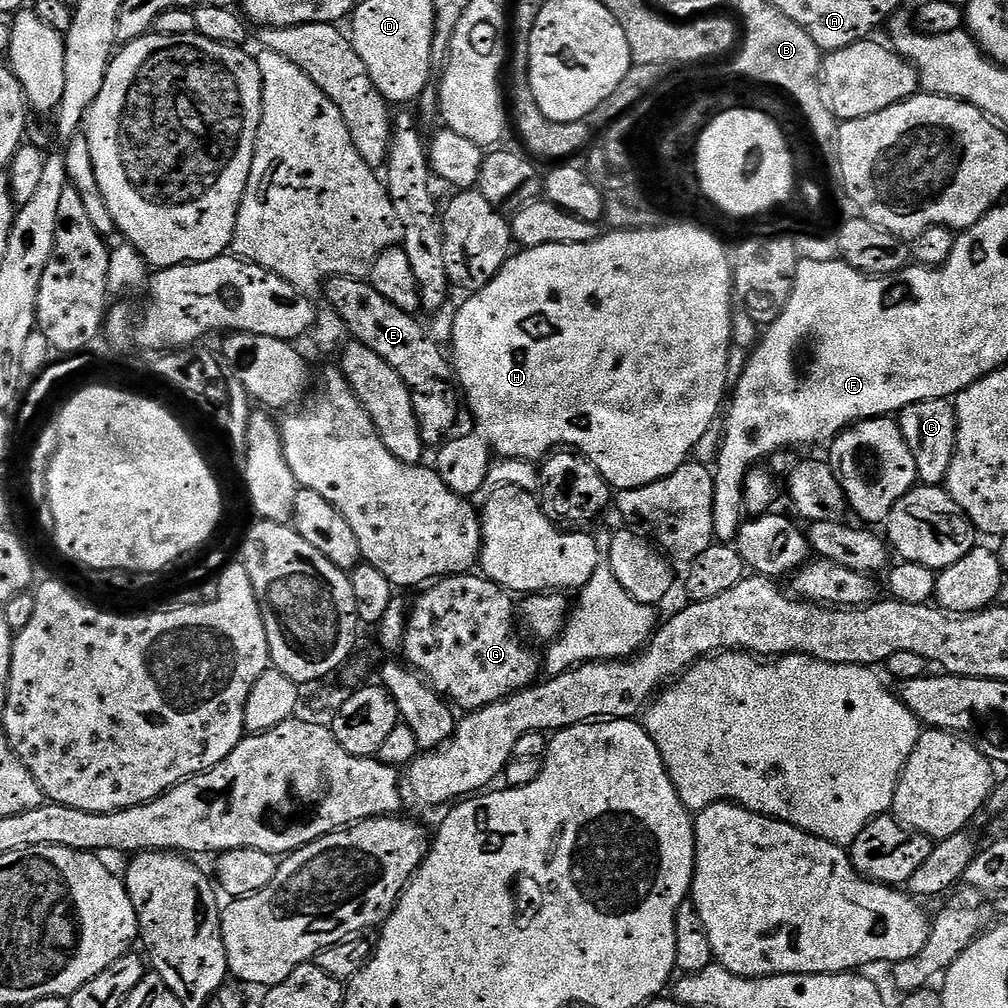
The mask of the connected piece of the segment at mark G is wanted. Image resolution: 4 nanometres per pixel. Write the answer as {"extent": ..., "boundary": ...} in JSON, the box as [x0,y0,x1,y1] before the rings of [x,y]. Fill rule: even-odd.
{"extent":[402,574,541,709],"boundary":[[[465,574],[443,577],[425,587],[420,594],[408,613],[408,629],[404,635],[402,649],[402,655],[405,656],[403,659],[407,667],[419,672],[443,699],[451,702],[457,709],[485,708],[494,702],[505,700],[514,692],[532,687],[541,679],[541,653],[527,648],[520,641],[520,636],[516,633],[518,608],[514,603],[513,593],[508,589],[500,588],[483,574]]]}

